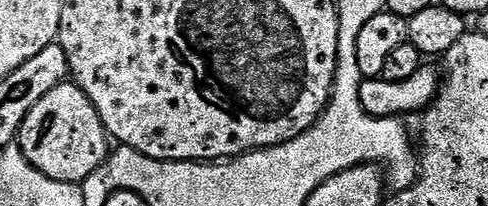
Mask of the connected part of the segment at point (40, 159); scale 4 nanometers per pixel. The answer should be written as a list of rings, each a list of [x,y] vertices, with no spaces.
[[[71,81],[62,82],[50,89],[50,93],[46,93],[46,97],[42,97],[42,101],[38,101],[34,109],[30,109],[18,136],[20,151],[30,161],[30,165],[34,165],[34,169],[38,169],[46,177],[63,183],[83,184],[86,177],[103,167],[110,154],[108,143],[110,144],[110,136],[104,128],[98,109],[94,109],[90,97],[86,97],[86,93],[82,93],[82,89]]]

